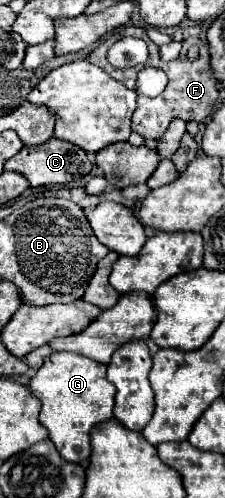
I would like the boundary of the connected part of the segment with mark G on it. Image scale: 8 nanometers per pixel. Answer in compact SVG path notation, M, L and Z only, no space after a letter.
M52 352L30 380L30 390L42 402L38 420L48 430L60 456L86 466L90 458L90 430L94 424L110 420L114 408L116 388L106 378L106 366L80 354Z

